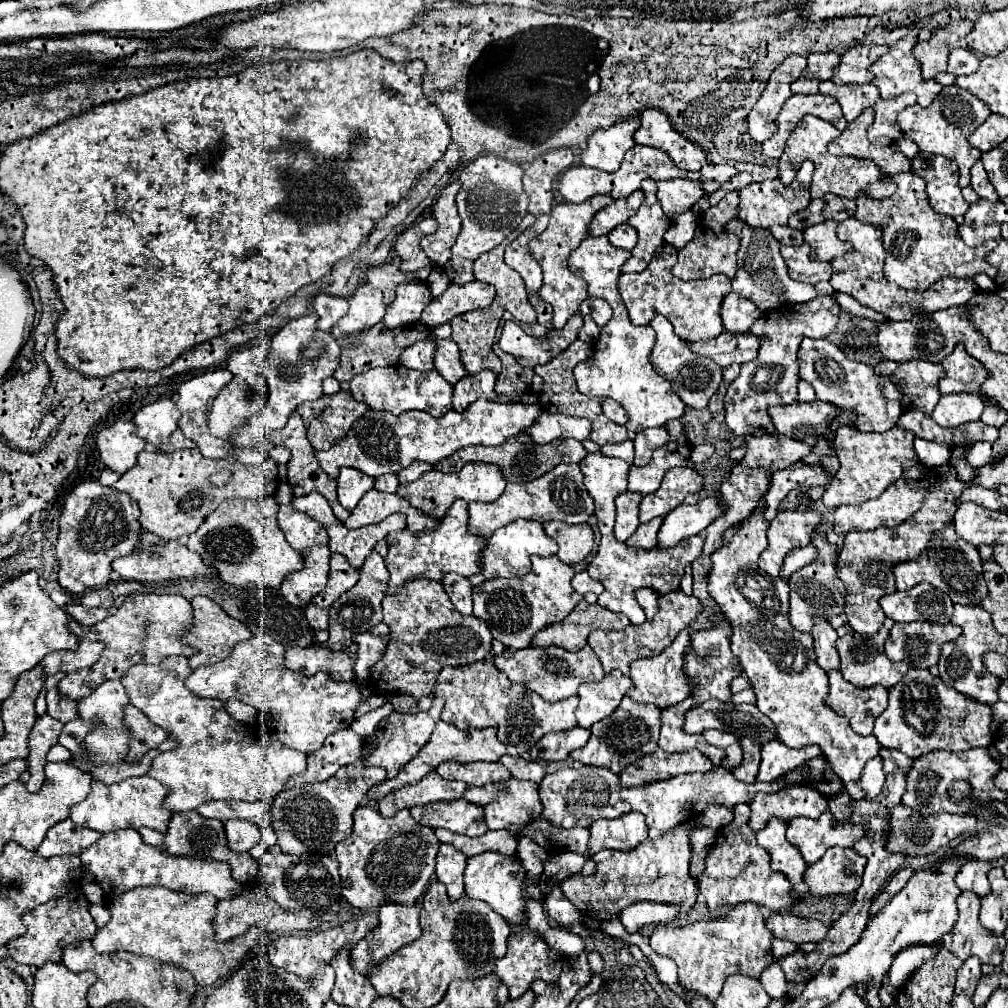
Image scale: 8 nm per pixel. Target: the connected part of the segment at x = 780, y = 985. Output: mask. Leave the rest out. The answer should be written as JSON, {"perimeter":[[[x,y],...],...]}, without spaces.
{"perimeter":[[[776,962],[770,964],[770,966],[762,972],[760,982],[762,982],[764,990],[766,990],[772,998],[782,998],[782,996],[786,996],[786,992],[788,992],[786,976],[784,976],[782,968],[780,968]]]}

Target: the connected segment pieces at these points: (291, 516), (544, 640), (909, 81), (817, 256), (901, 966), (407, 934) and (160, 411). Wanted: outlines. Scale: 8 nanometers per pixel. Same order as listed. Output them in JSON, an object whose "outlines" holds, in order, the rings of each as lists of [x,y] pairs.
{"outlines":[[[[280,484],[276,494],[274,494],[276,502],[280,504],[280,512],[278,512],[278,524],[284,532],[284,536],[290,536],[290,546],[294,550],[298,550],[304,558],[304,568],[298,572],[292,572],[284,578],[284,582],[280,584],[280,594],[292,604],[292,606],[306,606],[318,592],[324,590],[326,582],[328,582],[328,562],[330,562],[330,550],[328,550],[328,534],[324,532],[324,526],[320,526],[316,520],[312,520],[308,514],[298,512],[292,508],[292,490],[288,484]]],[[[582,600],[560,624],[540,630],[532,638],[530,646],[560,646],[564,650],[578,652],[586,646],[586,638],[592,630],[622,630],[626,626],[630,626],[630,620],[624,614]]],[[[900,40],[880,60],[876,60],[876,64],[872,64],[872,84],[878,86],[882,98],[894,98],[900,92],[912,90],[919,96],[917,102],[926,107],[942,90],[942,86],[934,80],[922,80],[920,64],[912,56],[912,48],[912,40]]],[[[820,222],[804,230],[804,242],[812,248],[814,260],[820,262],[830,262],[836,256],[844,256],[844,252],[852,250],[852,244],[838,240],[836,236],[836,222]]],[[[916,944],[916,948],[904,948],[904,952],[898,952],[892,958],[892,968],[888,970],[888,980],[894,986],[902,986],[908,980],[908,976],[922,962],[932,960],[936,956],[936,952],[940,952],[938,944],[932,944],[932,946],[920,946],[920,944]]],[[[384,904],[380,908],[380,912],[378,912],[380,924],[350,950],[350,964],[358,972],[362,972],[364,976],[368,976],[372,968],[376,968],[378,964],[382,964],[398,948],[414,942],[420,936],[420,924],[418,924],[418,914],[420,914],[420,911],[421,908],[418,906],[408,907],[400,906],[400,904]]],[[[158,400],[154,404],[144,406],[134,416],[136,434],[152,444],[156,450],[170,440],[170,434],[178,428],[180,412],[172,400]]]]}

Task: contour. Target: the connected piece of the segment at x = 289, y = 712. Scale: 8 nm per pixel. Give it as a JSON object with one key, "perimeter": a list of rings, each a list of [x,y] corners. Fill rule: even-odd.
{"perimeter":[[[256,634],[236,644],[228,658],[212,666],[196,668],[186,678],[186,686],[196,696],[220,700],[238,698],[252,704],[264,718],[270,718],[270,730],[276,740],[306,754],[322,748],[326,736],[332,732],[348,728],[354,720],[352,714],[362,700],[360,684],[354,680],[336,682],[324,672],[300,676],[300,672],[288,670],[284,666],[284,646],[270,634]]]}

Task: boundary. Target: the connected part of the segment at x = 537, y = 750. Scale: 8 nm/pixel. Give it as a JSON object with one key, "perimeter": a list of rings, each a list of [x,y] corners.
{"perimeter":[[[580,726],[564,732],[550,732],[544,738],[536,742],[536,746],[530,750],[532,760],[540,762],[560,762],[566,760],[568,754],[576,748],[582,748],[590,738],[590,730],[584,730]]]}

